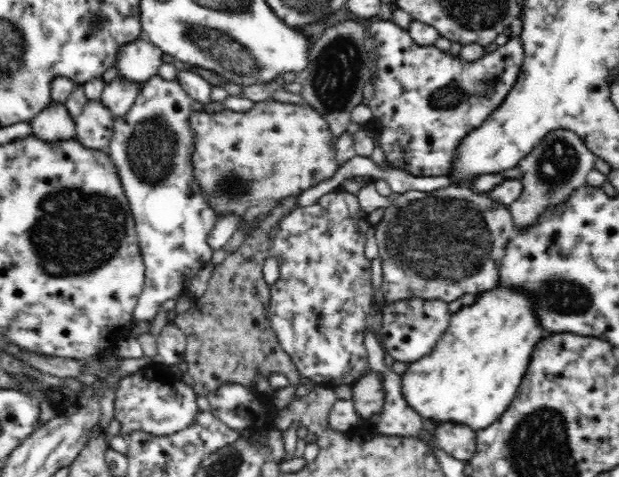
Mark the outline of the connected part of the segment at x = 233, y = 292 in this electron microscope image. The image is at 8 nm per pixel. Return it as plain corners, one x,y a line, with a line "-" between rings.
297,196
283,197
273,211
253,228
240,247
213,270
208,288
201,299
195,301
195,309
189,321
185,315
176,315
173,323
187,336
184,361
193,378
192,388
198,395
206,396
223,384
241,384
255,389
256,371
268,377
271,373
283,373
293,385
301,382
302,375
281,347
271,327
268,310
270,285
263,280
263,264
273,255
269,232
296,207

